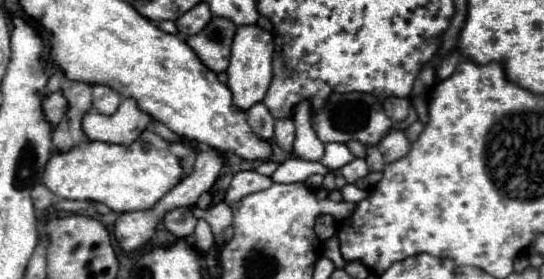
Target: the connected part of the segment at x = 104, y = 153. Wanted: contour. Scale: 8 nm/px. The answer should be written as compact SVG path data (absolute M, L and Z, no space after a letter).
M142 131L142 141L112 145L88 141L68 153L54 153L42 175L42 183L60 199L88 199L106 203L116 213L152 209L182 179L182 165L170 153L170 143L152 131Z

